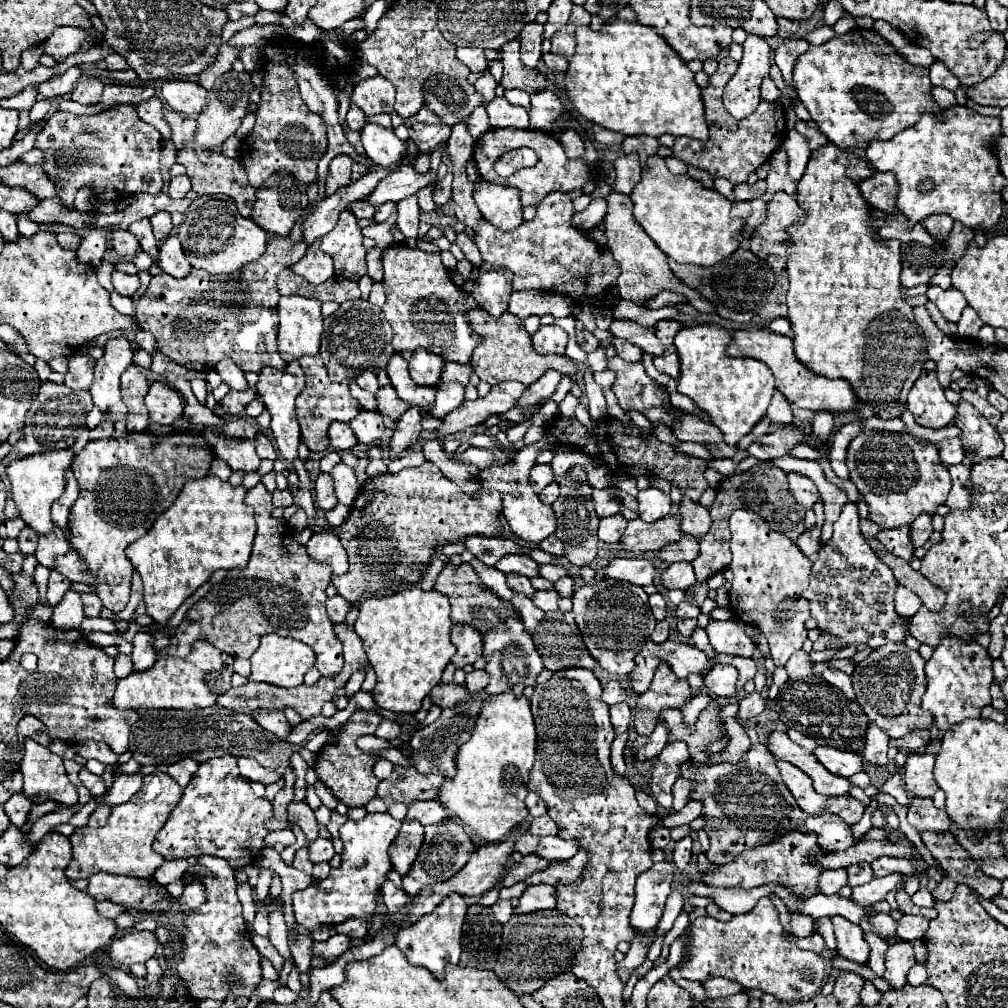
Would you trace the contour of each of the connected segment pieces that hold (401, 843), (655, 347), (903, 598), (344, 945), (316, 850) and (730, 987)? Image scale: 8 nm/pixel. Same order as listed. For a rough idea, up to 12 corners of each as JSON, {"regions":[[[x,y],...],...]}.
{"regions":[[[404,820],[390,846],[392,868],[410,870],[422,846],[424,828]],[[614,320],[612,336],[630,340],[650,356],[664,352],[654,330],[632,320]],[[906,586],[896,590],[896,612],[912,618],[922,602]],[[336,934],[314,942],[312,952],[326,962],[336,960],[352,946],[352,938]],[[318,838],[310,846],[310,860],[330,862],[332,840]],[[726,978],[702,982],[708,998],[732,996],[742,992],[742,986]]]}

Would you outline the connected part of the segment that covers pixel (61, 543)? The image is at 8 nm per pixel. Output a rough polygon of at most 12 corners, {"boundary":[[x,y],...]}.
{"boundary":[[62,528],[38,538],[36,558],[42,566],[54,566],[58,554],[70,546]]}

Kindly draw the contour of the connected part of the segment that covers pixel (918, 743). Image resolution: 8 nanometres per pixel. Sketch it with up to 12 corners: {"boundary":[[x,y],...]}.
{"boundary":[[926,730],[890,740],[892,748],[910,748],[916,752],[928,740]]}

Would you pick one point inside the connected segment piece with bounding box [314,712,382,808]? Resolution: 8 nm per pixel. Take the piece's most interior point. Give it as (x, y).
(345, 770)

